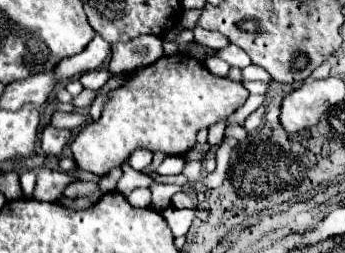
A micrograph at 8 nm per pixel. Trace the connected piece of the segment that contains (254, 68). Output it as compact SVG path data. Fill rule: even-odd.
M248 65L246 69L242 69L242 79L244 81L270 81L270 73L258 65Z

